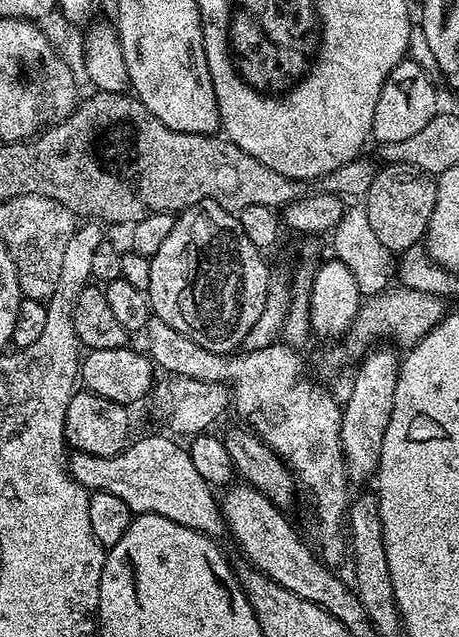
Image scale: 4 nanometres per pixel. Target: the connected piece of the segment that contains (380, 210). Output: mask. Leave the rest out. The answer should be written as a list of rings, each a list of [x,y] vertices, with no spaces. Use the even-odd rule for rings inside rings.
[[[389,162],[375,174],[371,190],[363,198],[367,221],[379,242],[390,252],[400,254],[421,244],[435,206],[437,186],[434,177],[410,164]]]

